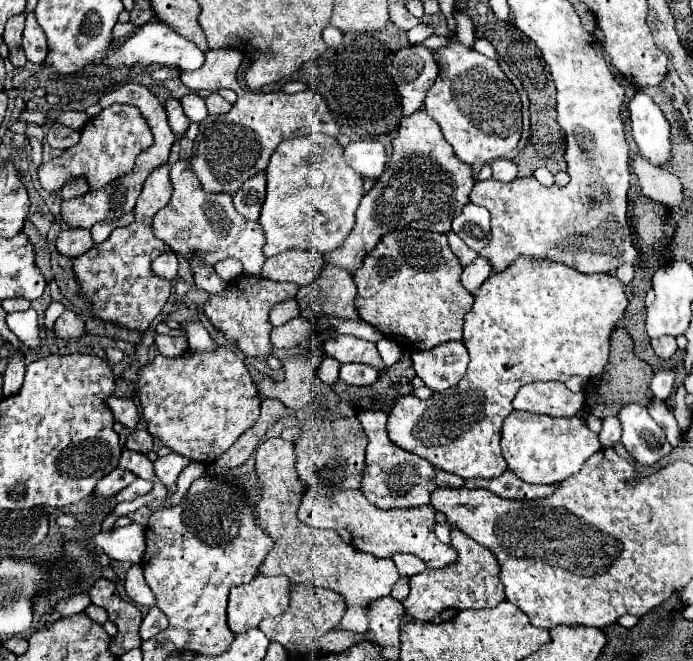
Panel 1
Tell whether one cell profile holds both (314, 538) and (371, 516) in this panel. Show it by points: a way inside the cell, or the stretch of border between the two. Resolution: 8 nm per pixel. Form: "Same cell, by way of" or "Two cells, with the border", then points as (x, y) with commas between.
Two cells, with the border (302, 501), (297, 513), (300, 522), (306, 523), (315, 529), (334, 531), (334, 534), (339, 536), (347, 545), (351, 545), (357, 551), (377, 557)

